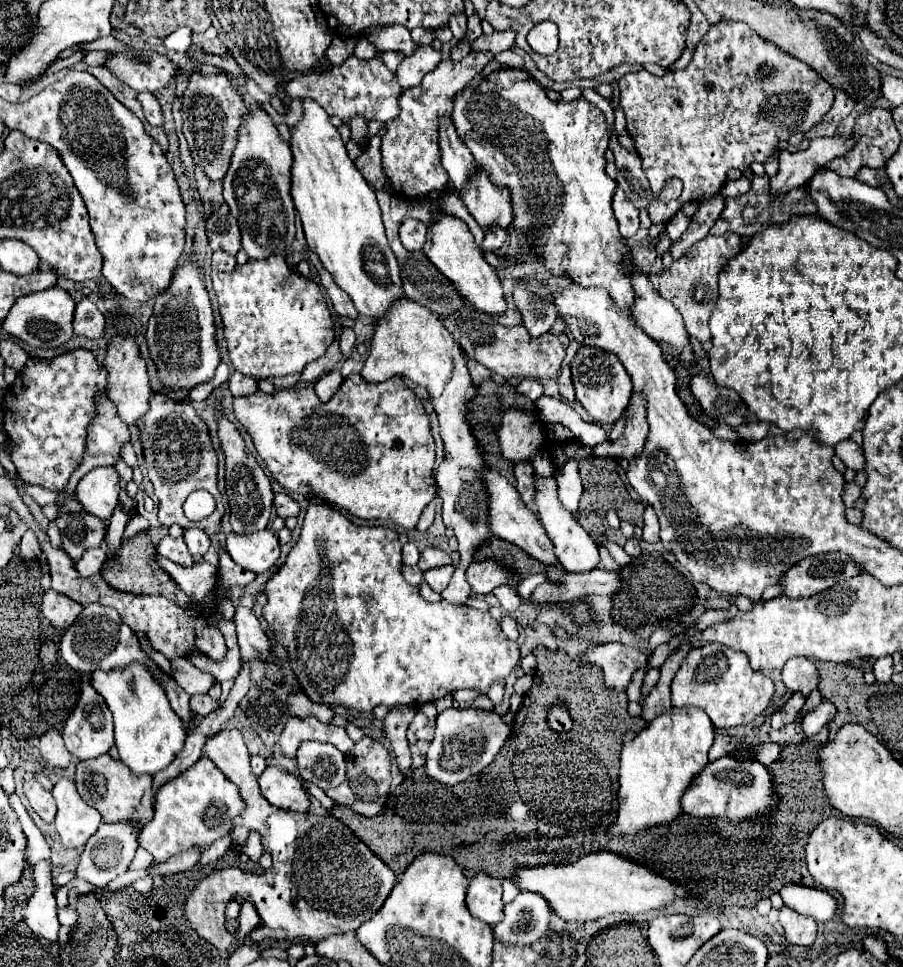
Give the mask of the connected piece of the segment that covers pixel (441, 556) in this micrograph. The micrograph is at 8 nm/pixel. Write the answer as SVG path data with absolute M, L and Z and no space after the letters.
M428 547L422 555L420 555L420 561L418 561L418 567L420 571L428 571L428 569L434 569L434 567L440 567L440 565L448 565L452 563L450 555L438 547Z

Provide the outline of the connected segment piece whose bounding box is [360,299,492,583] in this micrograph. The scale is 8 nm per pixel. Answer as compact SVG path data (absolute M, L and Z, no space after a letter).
M404 299L392 305L388 317L384 317L380 325L376 325L372 351L370 357L364 361L364 369L360 371L360 375L366 381L374 383L386 381L394 375L404 375L412 383L428 389L430 401L440 421L440 435L444 439L444 461L440 463L436 473L438 495L442 497L442 519L444 525L454 531L460 545L460 563L456 565L452 579L466 583L464 571L474 561L474 553L478 551L478 547L488 543L492 531L488 523L490 495L482 479L482 469L486 469L486 463L484 455L480 453L482 449L472 433L472 427L466 421L468 403L476 397L478 385L470 377L464 349L456 343L456 339L444 327L442 319L436 313L424 309L422 305L416 305L410 299Z

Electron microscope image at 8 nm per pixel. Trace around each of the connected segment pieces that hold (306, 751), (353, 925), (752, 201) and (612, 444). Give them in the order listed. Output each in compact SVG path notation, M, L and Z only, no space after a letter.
M304 741L304 745L300 745L300 749L296 753L296 765L298 765L300 777L306 783L318 785L322 791L342 785L344 783L344 777L346 777L346 755L340 753L334 745L328 745L328 743Z
M224 729L208 737L202 747L202 757L208 757L234 785L240 787L240 795L246 801L246 811L240 817L236 817L233 828L246 826L252 831L258 831L262 835L262 847L272 855L272 867L264 871L264 875L257 875L237 867L226 867L204 877L198 883L198 887L190 893L186 901L186 917L192 929L202 939L212 943L220 951L228 951L234 947L234 935L230 935L224 927L224 909L230 901L254 903L260 915L260 925L250 933L250 939L254 943L260 943L262 939L300 939L300 937L306 937L312 943L318 943L330 935L356 931L364 921L368 921L382 907L382 903L388 897L388 891L392 891L392 887L396 885L394 871L388 869L346 825L342 825L342 821L330 815L324 815L324 817L308 815L308 813L302 815L296 811L272 807L260 793L258 779L250 771L250 753L244 745L242 735L236 729Z
M768 175L764 177L752 177L752 189L746 195L740 197L726 197L724 199L724 209L720 213L720 217L716 219L716 223L712 225L710 233L712 235L722 235L726 231L734 231L740 233L742 237L750 237L754 233L760 233L762 229L768 229L770 225L784 225L790 221L790 217L794 215L814 215L816 213L816 205L814 201L806 195L806 189L794 189L792 193L784 195L784 197L776 197L772 199L768 195Z
M634 393L628 405L628 423L622 437L616 441L606 441L604 445L600 445L600 451L594 451L594 455L600 455L600 457L606 455L606 457L632 461L640 457L640 453L644 451L646 437L648 437L646 401Z

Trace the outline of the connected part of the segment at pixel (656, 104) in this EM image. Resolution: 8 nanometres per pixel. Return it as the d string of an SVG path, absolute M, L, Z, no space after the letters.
M720 21L720 23L712 25L710 31L708 31L708 35L704 35L702 41L696 45L694 55L692 55L692 61L688 63L688 67L686 67L684 71L666 73L666 75L662 75L662 77L652 75L652 73L648 73L648 71L626 73L626 75L618 81L618 87L620 87L620 93L622 93L620 105L622 105L624 115L626 115L626 129L628 129L630 137L634 139L634 145L636 145L638 155L642 157L642 167L644 167L644 173L646 173L646 177L648 177L648 181L650 181L650 187L652 187L654 195L658 195L658 193L662 191L662 183L666 183L668 179L680 179L680 181L684 183L684 191L682 191L682 195L680 195L676 201L670 201L670 203L664 203L664 205L662 205L662 201L656 201L656 203L652 203L652 205L648 207L648 215L650 215L650 219L652 219L654 225L666 225L666 223L678 213L678 209L680 209L682 205L686 205L686 203L702 203L702 201L714 199L714 197L722 191L722 187L726 185L726 173L728 173L730 169L740 169L740 171L744 171L744 169L750 169L750 165L756 163L756 161L758 161L758 163L766 163L766 161L774 155L774 149L778 147L780 139L788 139L788 137L794 135L796 131L800 131L800 133L810 131L814 125L820 123L822 115L824 115L824 113L832 107L832 103L834 103L834 89L832 89L832 85L828 85L828 81L824 81L812 67L808 67L806 63L802 63L802 61L796 59L796 57L790 57L790 55L788 55L786 51L782 51L780 47L776 47L776 45L772 45L772 43L760 39L748 25L736 23L736 21Z

